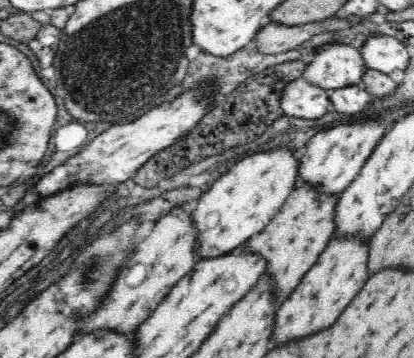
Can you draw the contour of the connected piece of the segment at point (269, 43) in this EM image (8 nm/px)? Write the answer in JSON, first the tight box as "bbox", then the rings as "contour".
{"bbox":[253,18,352,54],"contour":[[[333,18],[325,20],[325,22],[293,26],[293,28],[269,22],[268,25],[260,28],[253,42],[255,42],[257,52],[261,54],[277,54],[299,46],[302,42],[315,36],[315,34],[334,32],[337,35],[337,30],[349,30],[351,27],[352,25],[347,19],[333,20]]]}

